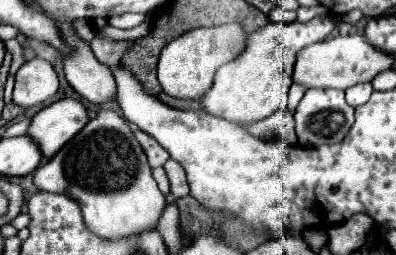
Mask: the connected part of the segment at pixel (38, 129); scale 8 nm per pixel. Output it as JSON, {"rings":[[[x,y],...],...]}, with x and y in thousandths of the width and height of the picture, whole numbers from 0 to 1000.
{"rings":[[[152,388],[81,467],[71,529],[101,569],[116,624],[152,592],[227,475],[217,420],[192,388]]]}

